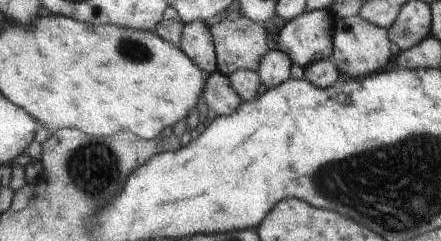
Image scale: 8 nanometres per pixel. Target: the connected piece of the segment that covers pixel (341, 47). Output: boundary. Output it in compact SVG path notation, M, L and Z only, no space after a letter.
M360 16L335 18L334 56L331 58L343 78L359 79L385 70L395 56L391 51L389 30L378 27Z

